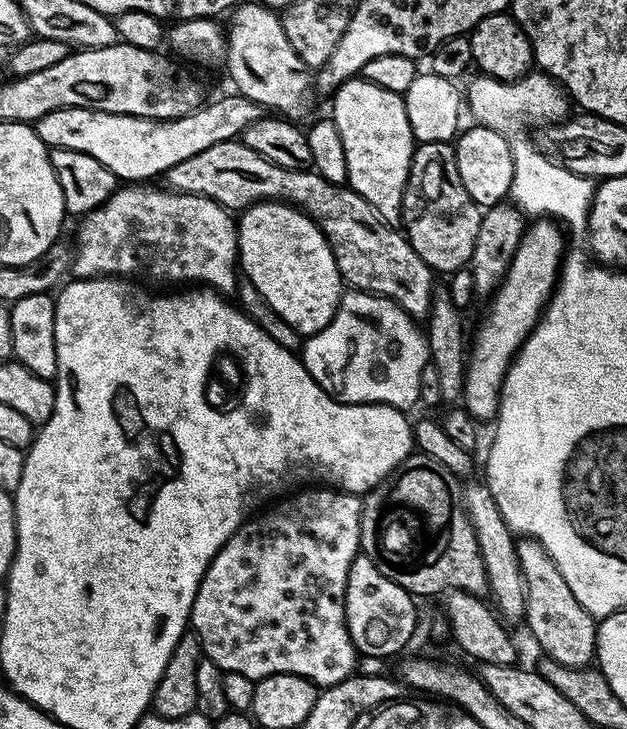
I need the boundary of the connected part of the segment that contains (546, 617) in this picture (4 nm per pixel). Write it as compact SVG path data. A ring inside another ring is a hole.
M520 538L515 541L518 566L524 583L525 606L523 623L528 623L536 644L549 660L571 668L586 668L593 663L596 655L597 617L589 614L574 598L574 590L566 586L562 570L540 545L539 540Z

